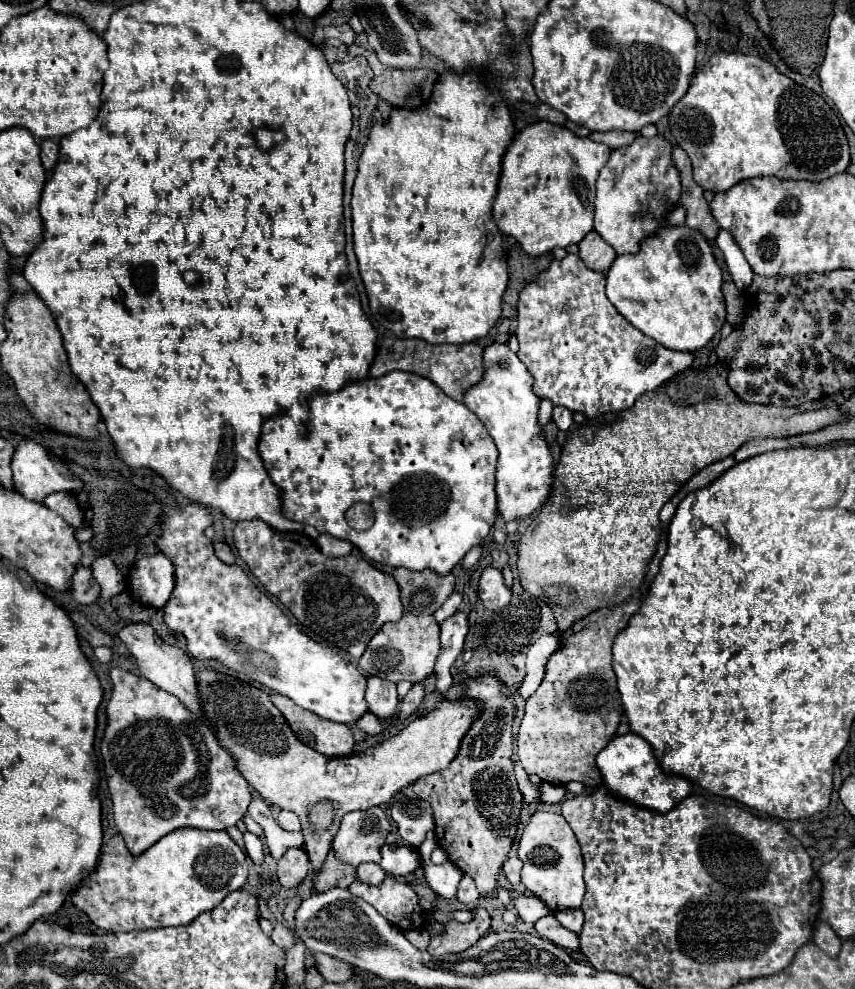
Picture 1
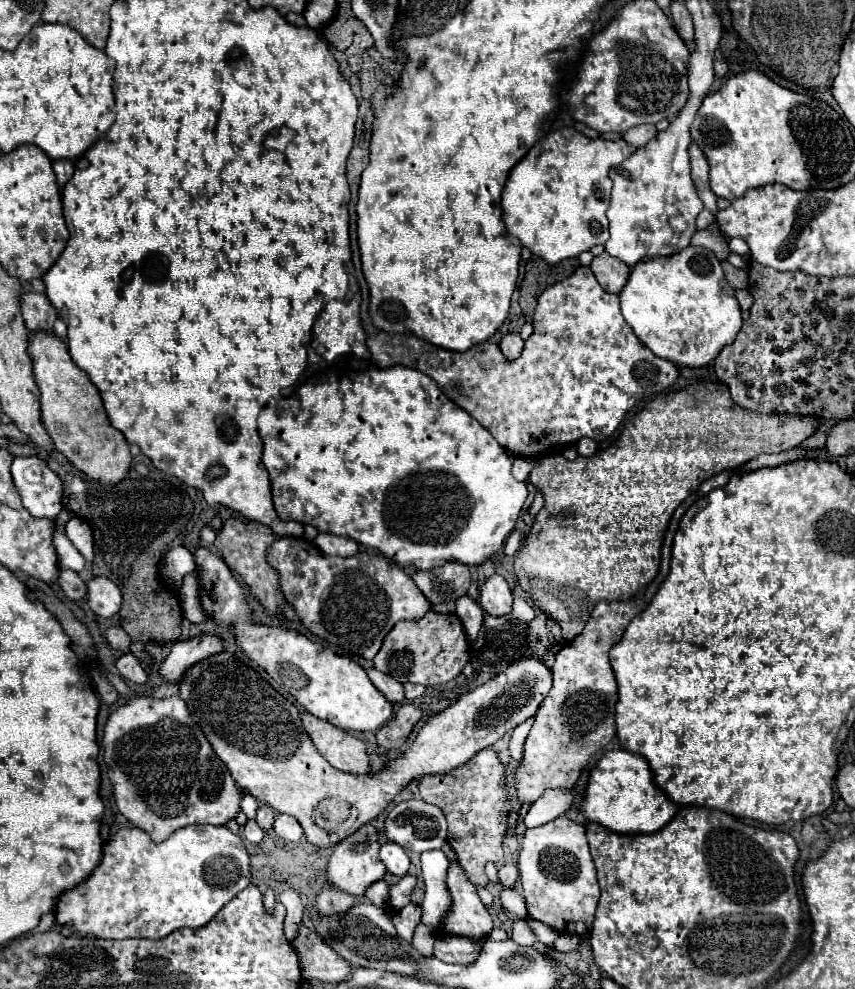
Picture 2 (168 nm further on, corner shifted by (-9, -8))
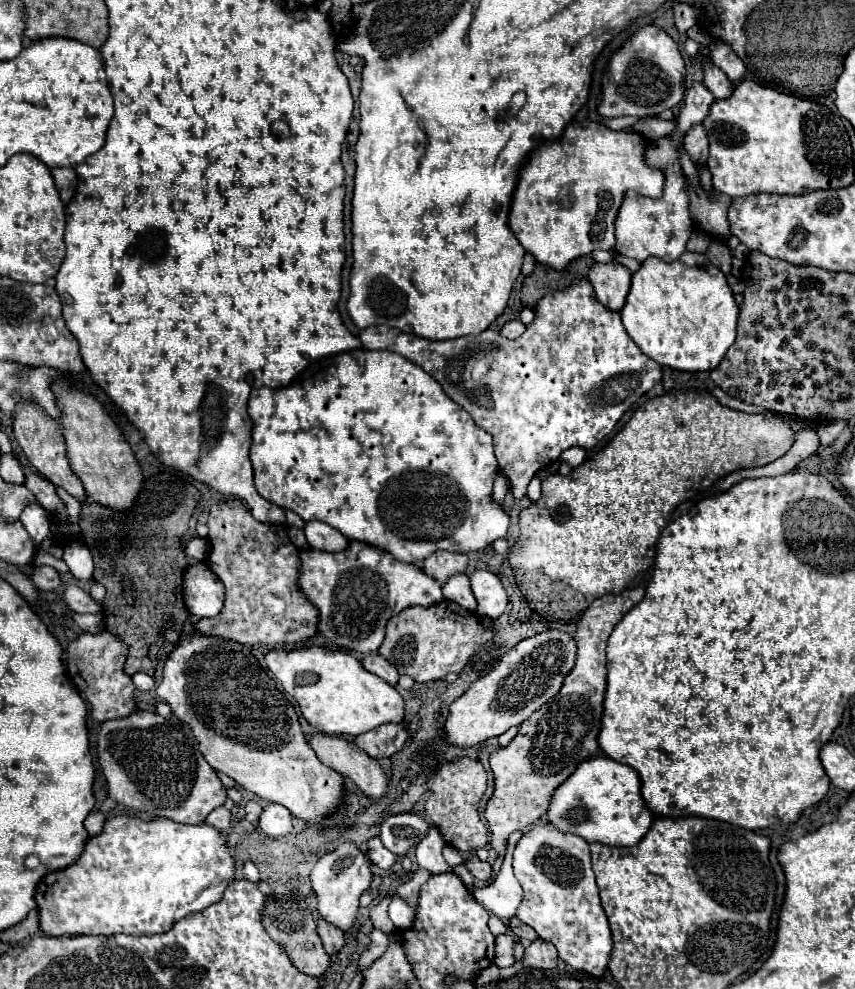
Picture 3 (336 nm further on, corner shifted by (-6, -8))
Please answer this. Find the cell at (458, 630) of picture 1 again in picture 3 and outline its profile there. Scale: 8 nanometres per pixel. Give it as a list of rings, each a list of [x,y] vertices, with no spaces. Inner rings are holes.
[[[456,574],[452,576],[444,586],[442,586],[444,598],[450,602],[456,602],[458,606],[462,606],[468,612],[476,612],[476,598],[470,590],[470,578],[466,574]]]

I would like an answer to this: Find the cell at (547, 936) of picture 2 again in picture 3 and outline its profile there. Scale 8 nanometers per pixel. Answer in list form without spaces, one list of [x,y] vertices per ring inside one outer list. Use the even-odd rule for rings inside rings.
[[[512,918],[512,920],[510,920],[510,930],[512,930],[514,936],[526,938],[526,940],[530,940],[530,942],[534,942],[534,940],[538,938],[538,934],[534,932],[534,928],[530,928],[528,924],[524,924],[524,922],[518,920],[518,918]]]

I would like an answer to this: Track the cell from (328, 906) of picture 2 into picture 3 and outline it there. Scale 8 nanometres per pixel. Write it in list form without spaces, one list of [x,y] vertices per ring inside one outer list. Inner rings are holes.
[[[318,918],[318,934],[320,934],[324,950],[328,954],[338,952],[342,948],[342,944],[344,944],[342,930],[338,930],[338,926],[330,926],[330,922],[326,922],[324,918]]]

